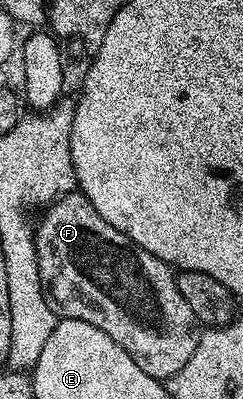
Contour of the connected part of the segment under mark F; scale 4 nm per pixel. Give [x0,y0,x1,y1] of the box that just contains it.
[34,190,202,382]

